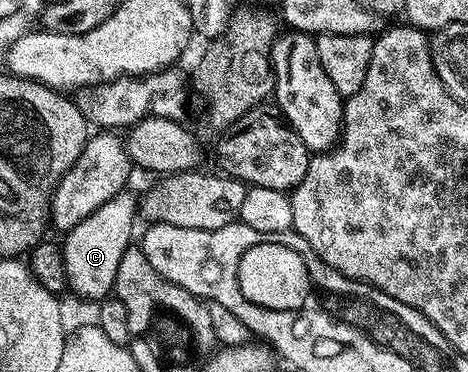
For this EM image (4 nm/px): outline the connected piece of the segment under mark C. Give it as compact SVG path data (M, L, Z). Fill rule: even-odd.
M122 192L107 200L87 220L75 224L64 235L65 242L60 243L63 260L67 264L68 289L74 290L81 298L104 300L113 294L115 272L119 272L119 260L123 252L134 241L133 221L139 218L138 195Z

